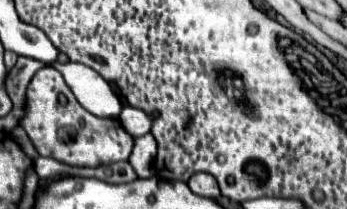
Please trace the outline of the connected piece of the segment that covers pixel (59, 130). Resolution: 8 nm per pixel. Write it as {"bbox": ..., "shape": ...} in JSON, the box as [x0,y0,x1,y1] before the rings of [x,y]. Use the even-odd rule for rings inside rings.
{"bbox":[20,66,134,166],"shape":[[[54,66],[40,68],[28,84],[26,106],[20,126],[26,130],[40,156],[50,156],[72,166],[102,166],[120,160],[128,160],[134,138],[124,130],[118,118],[100,118],[80,106],[62,74]],[[58,92],[66,94],[68,104],[58,104]]]}

